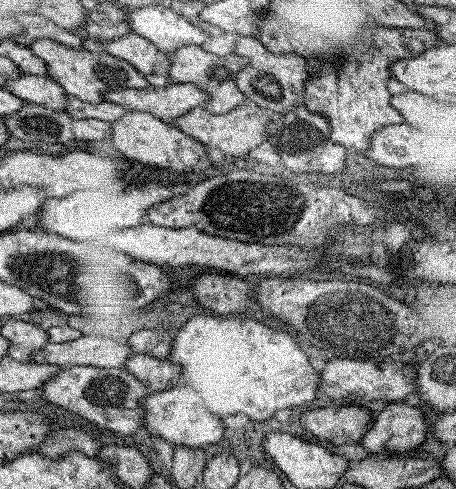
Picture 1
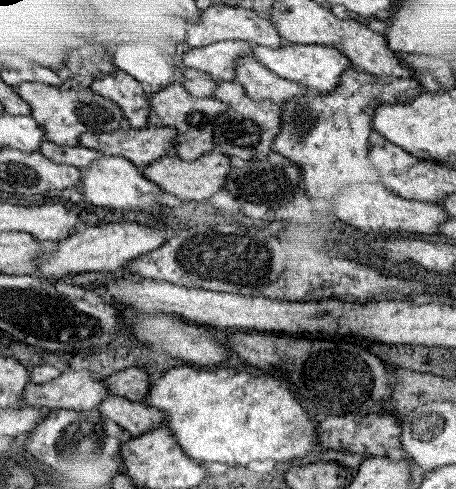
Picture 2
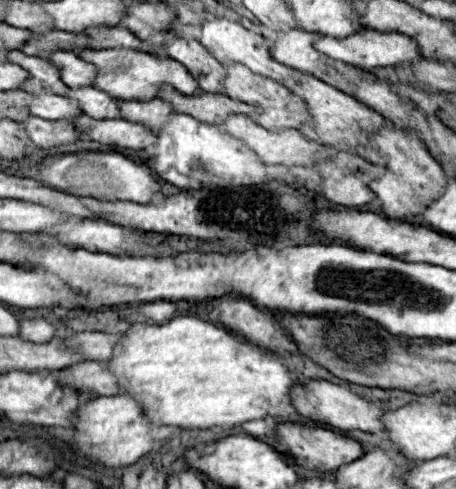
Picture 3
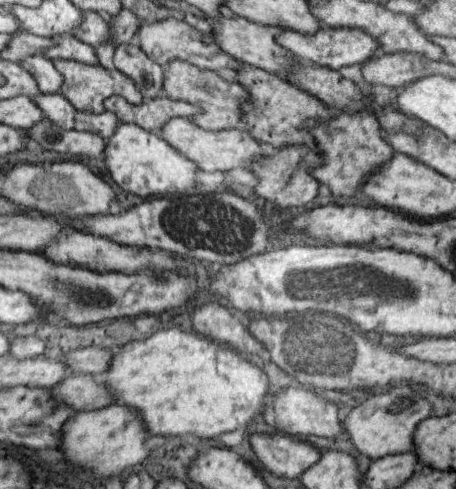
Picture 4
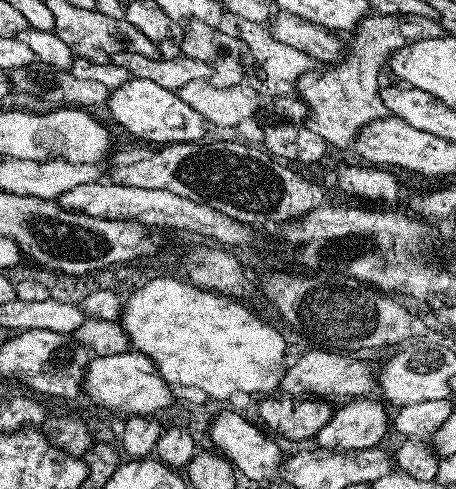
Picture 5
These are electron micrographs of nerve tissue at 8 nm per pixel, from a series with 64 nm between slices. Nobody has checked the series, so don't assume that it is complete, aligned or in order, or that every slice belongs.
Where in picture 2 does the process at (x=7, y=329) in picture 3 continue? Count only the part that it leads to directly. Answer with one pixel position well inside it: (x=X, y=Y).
(x=10, y=376)

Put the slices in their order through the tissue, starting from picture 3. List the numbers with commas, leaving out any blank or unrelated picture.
3, 4, 5, 1, 2

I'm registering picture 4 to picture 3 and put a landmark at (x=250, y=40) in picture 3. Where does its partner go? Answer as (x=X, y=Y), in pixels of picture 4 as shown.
(x=196, y=36)

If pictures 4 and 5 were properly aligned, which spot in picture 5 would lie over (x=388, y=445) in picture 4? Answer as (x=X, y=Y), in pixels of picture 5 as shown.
(x=414, y=395)

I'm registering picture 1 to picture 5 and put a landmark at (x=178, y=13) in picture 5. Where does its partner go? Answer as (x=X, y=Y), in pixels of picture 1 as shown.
(x=168, y=44)

